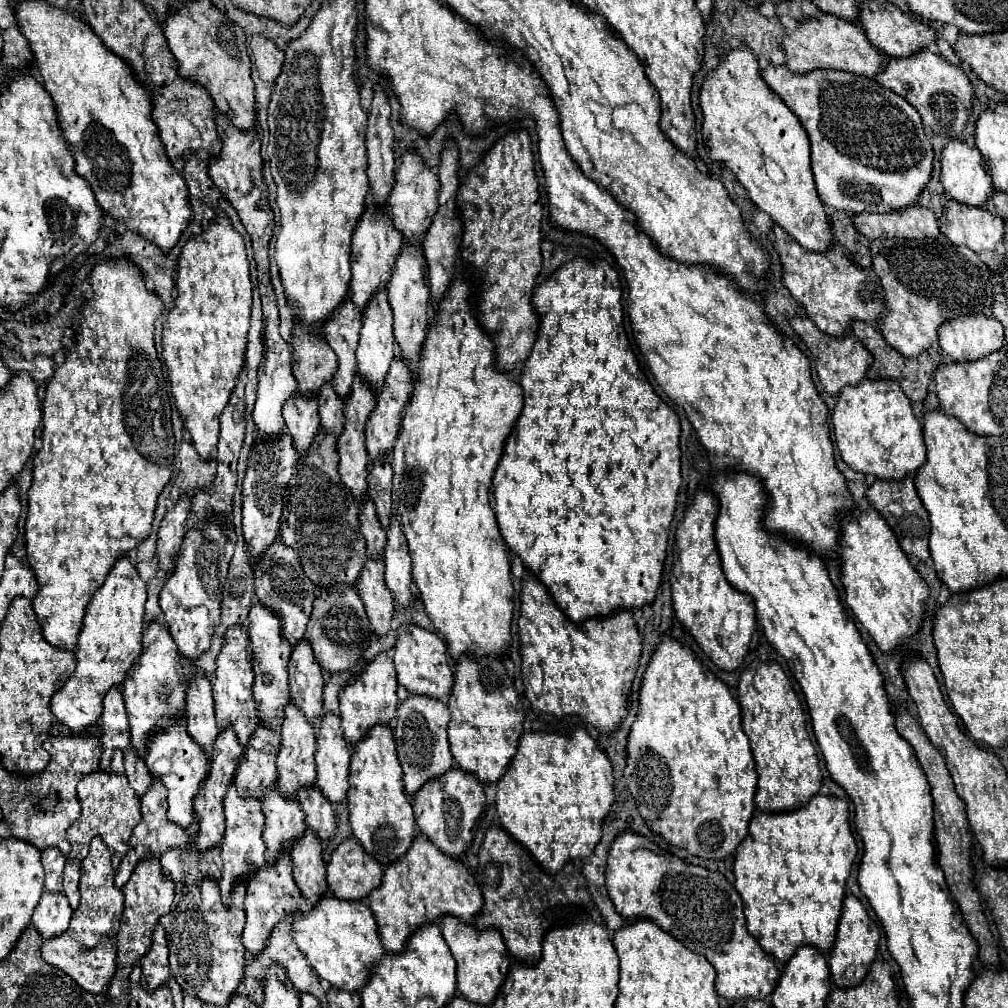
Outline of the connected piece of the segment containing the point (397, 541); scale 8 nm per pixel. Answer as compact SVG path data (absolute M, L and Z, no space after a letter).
M400 526L388 528L388 540L384 546L384 566L386 566L386 586L392 590L396 602L408 606L414 598L410 592L412 572L410 572L410 554L406 538Z

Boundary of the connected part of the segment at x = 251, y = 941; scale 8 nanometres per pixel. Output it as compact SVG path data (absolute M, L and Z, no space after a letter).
M282 854L274 866L264 866L254 874L254 878L246 878L246 926L242 934L242 942L248 952L258 954L264 948L264 942L276 922L286 918L288 914L298 910L300 890L292 880L292 862L290 854Z

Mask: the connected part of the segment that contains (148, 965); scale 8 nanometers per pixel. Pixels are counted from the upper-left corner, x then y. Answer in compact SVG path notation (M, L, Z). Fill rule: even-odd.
M162 924L154 928L152 946L148 954L140 960L142 966L142 986L144 990L156 990L158 986L166 984L170 978L170 966L168 966L168 946L166 946L166 934Z

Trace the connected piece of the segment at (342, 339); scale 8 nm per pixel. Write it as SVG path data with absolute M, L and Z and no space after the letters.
M346 298L346 302L338 306L338 314L334 314L334 318L330 318L326 326L322 326L326 342L338 356L338 370L332 378L332 384L334 390L338 390L340 398L346 398L356 374L354 352L358 346L360 326L362 326L362 312L358 310L358 306L354 306L354 302L350 302L350 298Z

